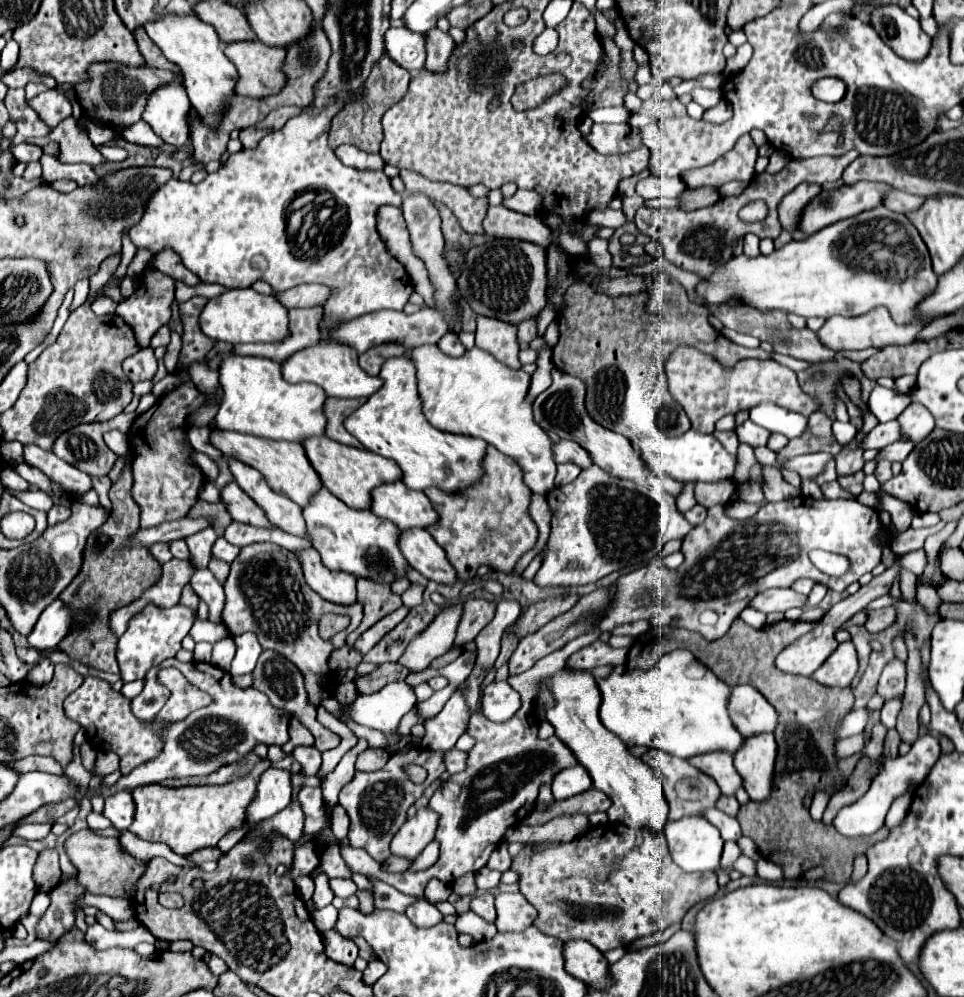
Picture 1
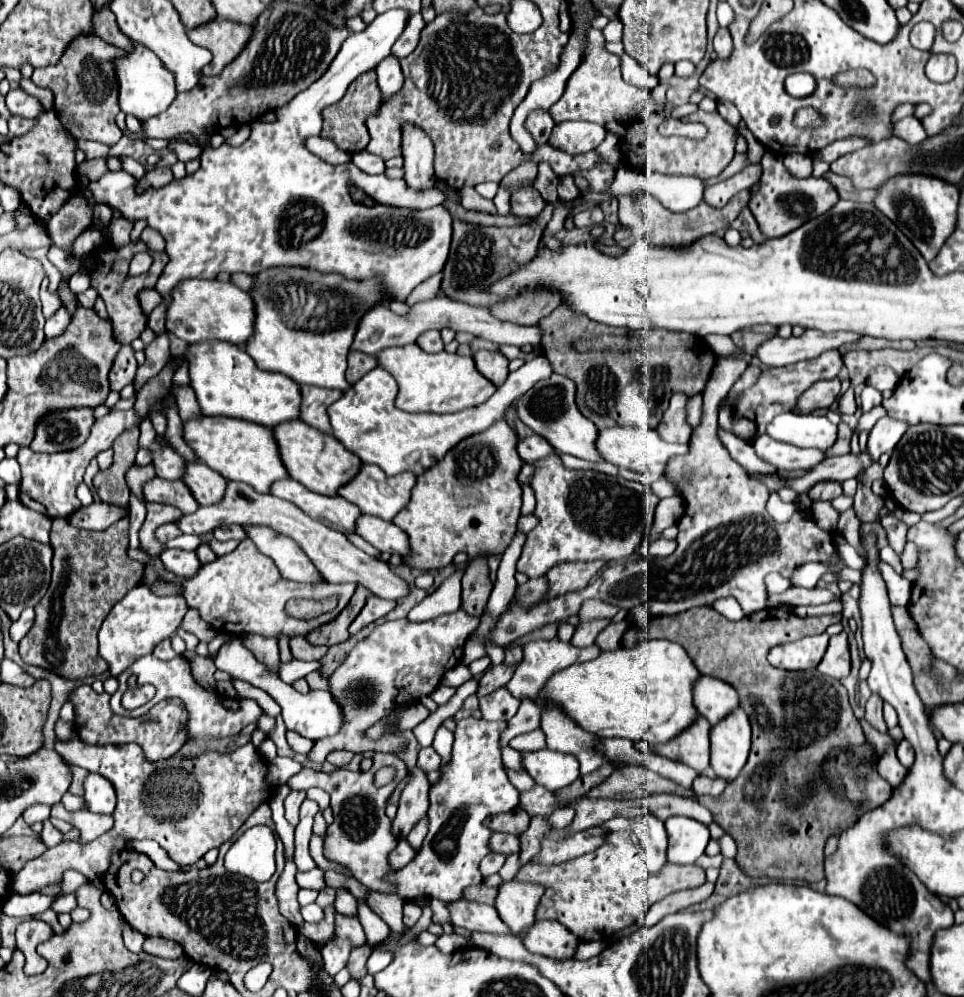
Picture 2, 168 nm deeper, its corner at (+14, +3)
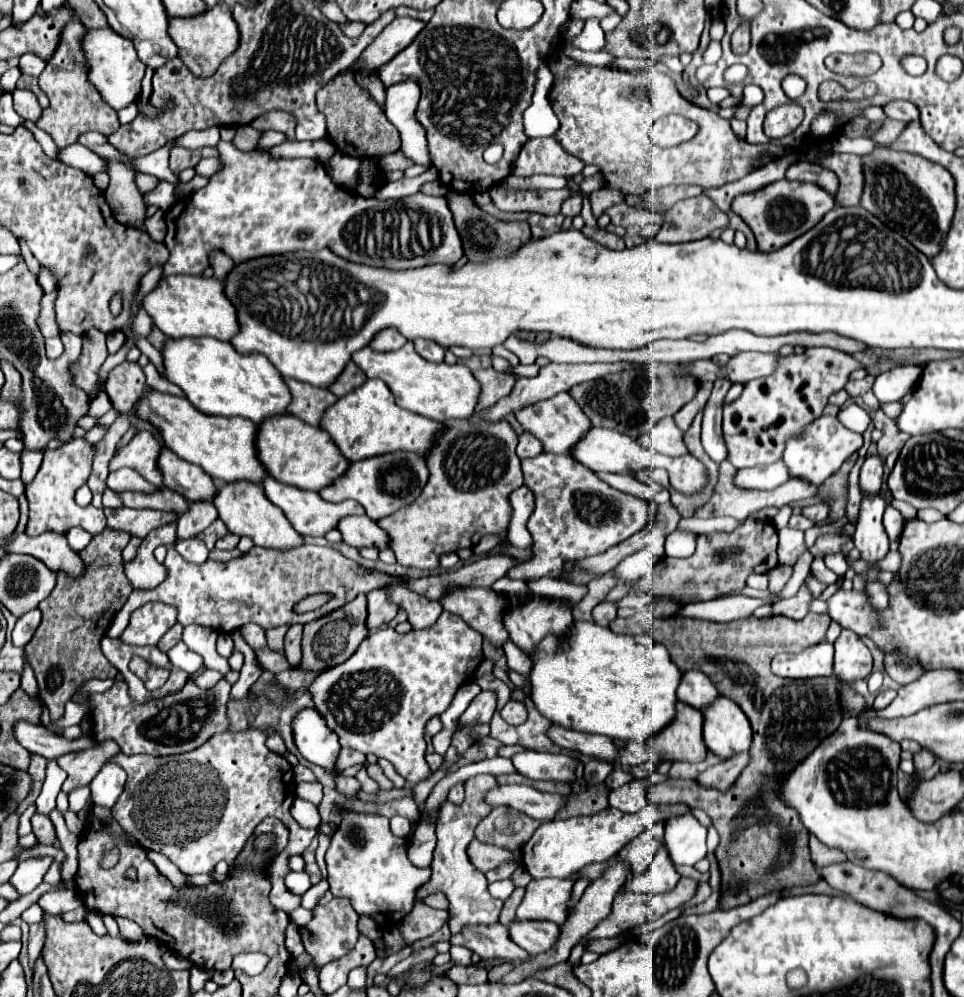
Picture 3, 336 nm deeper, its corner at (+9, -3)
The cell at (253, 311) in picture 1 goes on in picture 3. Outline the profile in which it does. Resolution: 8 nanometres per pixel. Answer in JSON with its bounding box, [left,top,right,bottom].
[141,275,239,341]

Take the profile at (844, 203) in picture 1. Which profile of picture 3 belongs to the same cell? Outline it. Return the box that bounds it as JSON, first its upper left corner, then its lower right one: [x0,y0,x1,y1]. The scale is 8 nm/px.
[731,181,835,251]

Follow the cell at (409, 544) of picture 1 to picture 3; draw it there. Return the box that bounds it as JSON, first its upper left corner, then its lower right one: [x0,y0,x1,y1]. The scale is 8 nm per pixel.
[335,515,387,549]

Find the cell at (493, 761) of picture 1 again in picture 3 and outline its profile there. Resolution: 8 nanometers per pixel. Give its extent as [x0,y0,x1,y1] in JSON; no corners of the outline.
[417,777,503,935]

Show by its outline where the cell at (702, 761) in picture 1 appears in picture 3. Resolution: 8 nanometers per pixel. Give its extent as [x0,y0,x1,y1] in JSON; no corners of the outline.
[653,701,707,761]

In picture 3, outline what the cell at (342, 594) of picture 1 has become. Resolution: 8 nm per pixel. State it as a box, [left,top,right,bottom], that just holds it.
[211,481,303,551]

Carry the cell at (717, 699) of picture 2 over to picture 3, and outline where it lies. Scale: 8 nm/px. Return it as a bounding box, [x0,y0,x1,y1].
[677,669,719,709]

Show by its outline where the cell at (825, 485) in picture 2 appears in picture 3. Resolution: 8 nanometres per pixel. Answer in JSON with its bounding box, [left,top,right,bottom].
[801,505,829,523]

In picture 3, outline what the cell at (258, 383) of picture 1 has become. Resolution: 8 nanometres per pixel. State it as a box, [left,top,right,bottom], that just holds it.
[161,337,291,425]

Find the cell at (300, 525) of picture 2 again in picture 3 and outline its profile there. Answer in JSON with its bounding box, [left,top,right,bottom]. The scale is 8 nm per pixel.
[387,583,443,629]

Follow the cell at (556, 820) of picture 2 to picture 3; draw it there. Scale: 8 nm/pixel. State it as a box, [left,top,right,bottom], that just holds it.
[521,805,651,879]

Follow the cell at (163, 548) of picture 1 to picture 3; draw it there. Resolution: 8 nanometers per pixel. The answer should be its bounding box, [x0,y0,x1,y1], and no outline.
[177,501,217,539]

